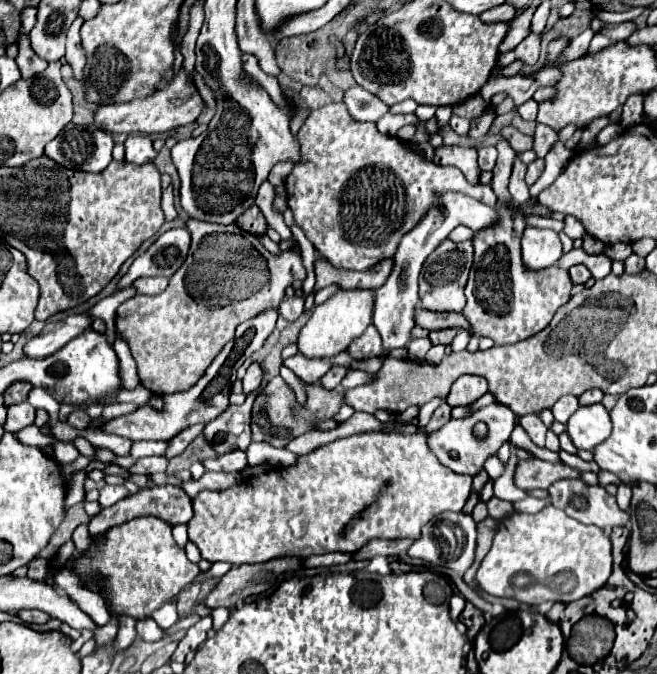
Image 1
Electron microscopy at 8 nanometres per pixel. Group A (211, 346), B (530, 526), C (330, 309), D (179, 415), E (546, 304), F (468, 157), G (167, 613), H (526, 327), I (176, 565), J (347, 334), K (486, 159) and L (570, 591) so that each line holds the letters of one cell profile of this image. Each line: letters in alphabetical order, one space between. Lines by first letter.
A
B L
C J
D
E H
F
G
I
K

